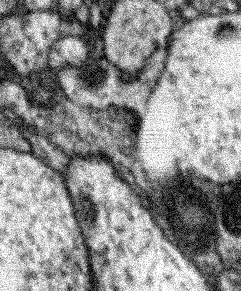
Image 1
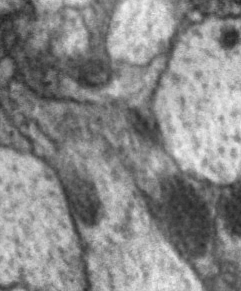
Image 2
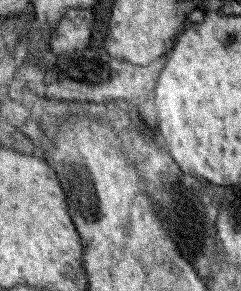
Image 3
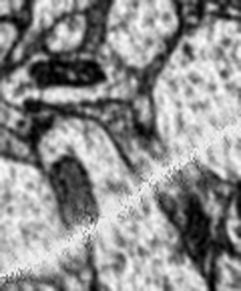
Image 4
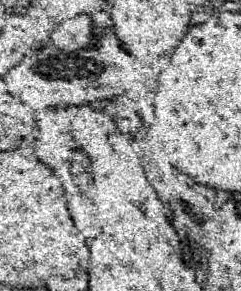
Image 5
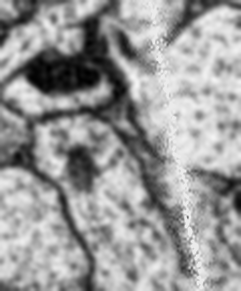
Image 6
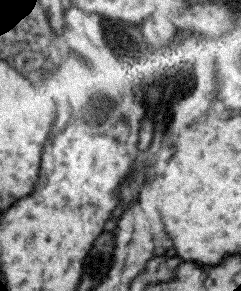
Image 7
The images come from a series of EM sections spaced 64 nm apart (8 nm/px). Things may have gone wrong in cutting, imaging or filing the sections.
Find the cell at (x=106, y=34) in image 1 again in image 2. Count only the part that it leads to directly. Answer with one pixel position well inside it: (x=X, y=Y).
(x=143, y=24)

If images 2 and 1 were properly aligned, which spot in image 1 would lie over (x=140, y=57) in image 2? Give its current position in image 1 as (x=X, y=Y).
(x=137, y=56)

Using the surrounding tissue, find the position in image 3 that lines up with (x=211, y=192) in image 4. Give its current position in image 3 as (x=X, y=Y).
(x=206, y=196)

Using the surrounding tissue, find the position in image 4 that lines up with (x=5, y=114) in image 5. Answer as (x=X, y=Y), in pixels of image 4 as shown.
(x=0, y=117)

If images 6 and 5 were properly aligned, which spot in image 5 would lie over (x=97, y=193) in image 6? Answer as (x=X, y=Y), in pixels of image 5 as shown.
(x=95, y=183)

